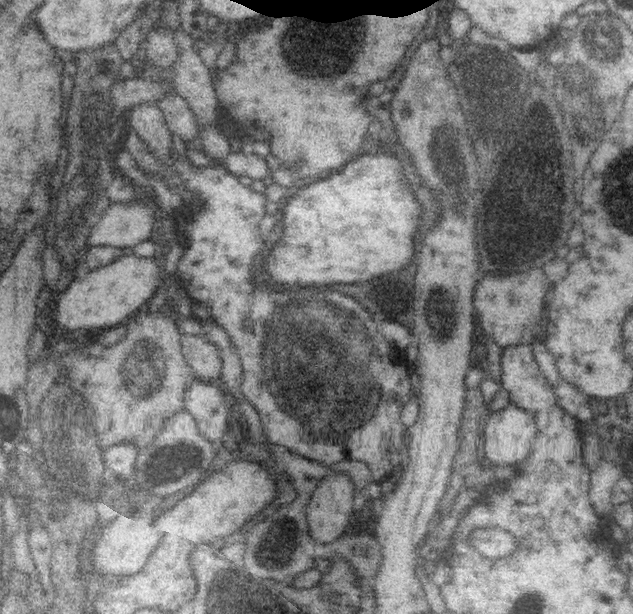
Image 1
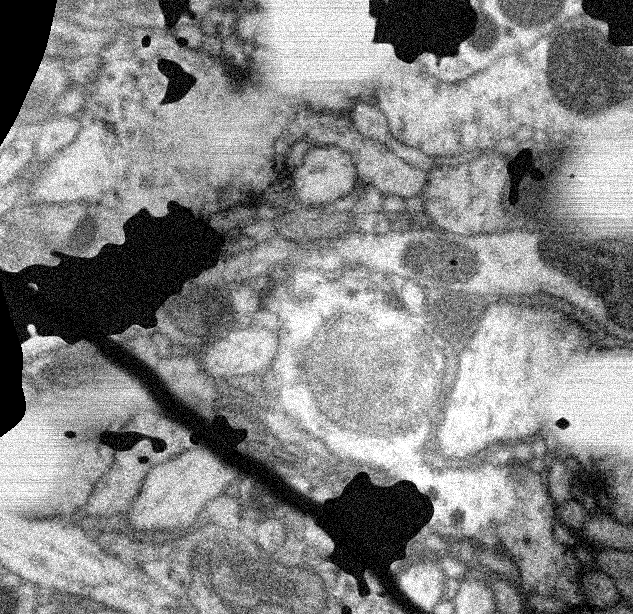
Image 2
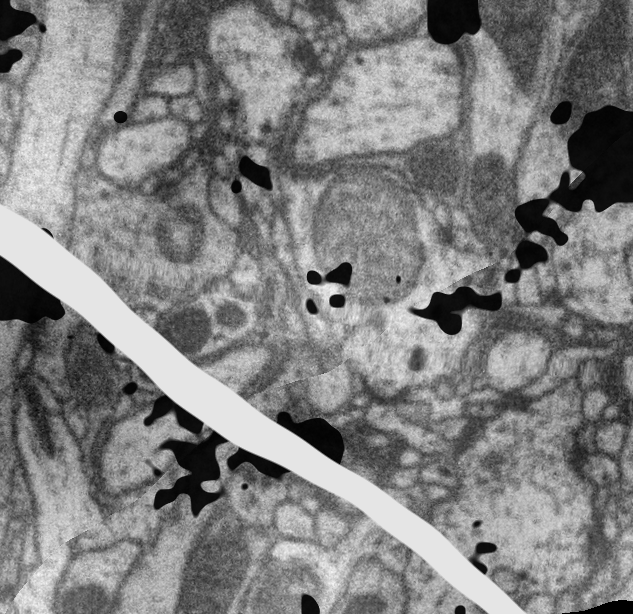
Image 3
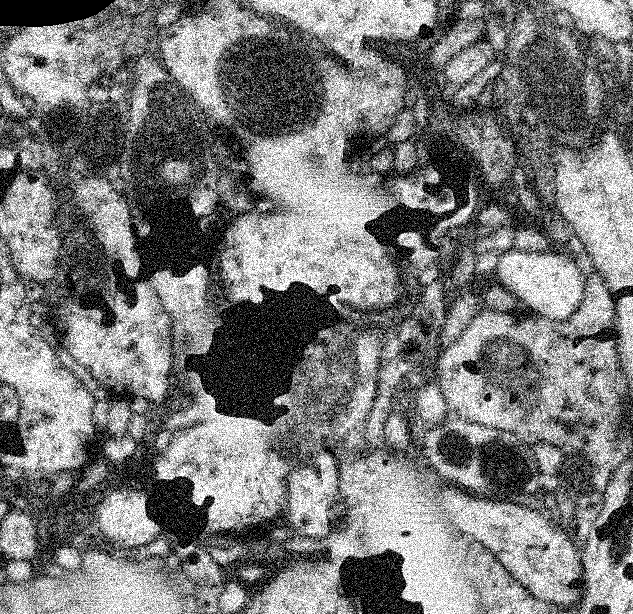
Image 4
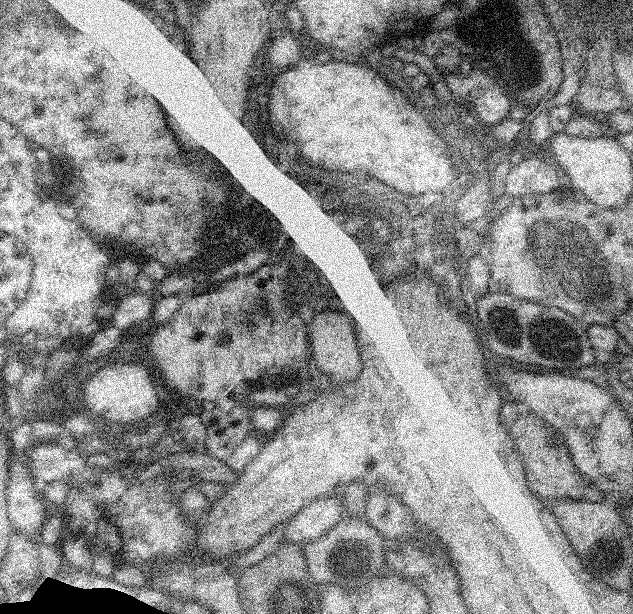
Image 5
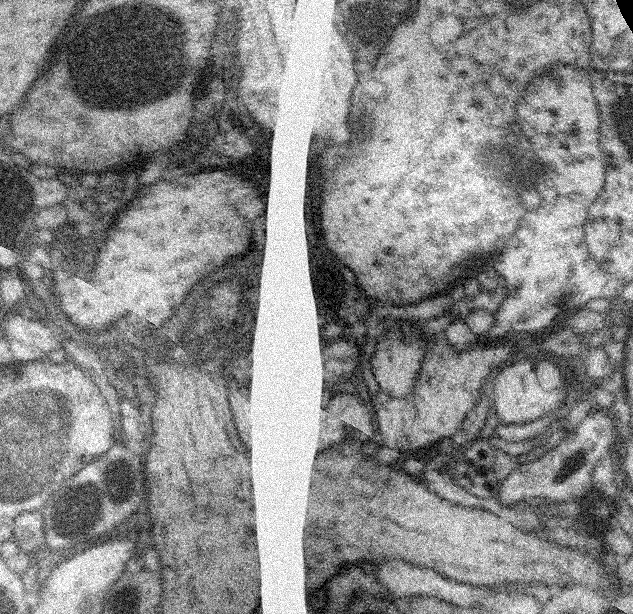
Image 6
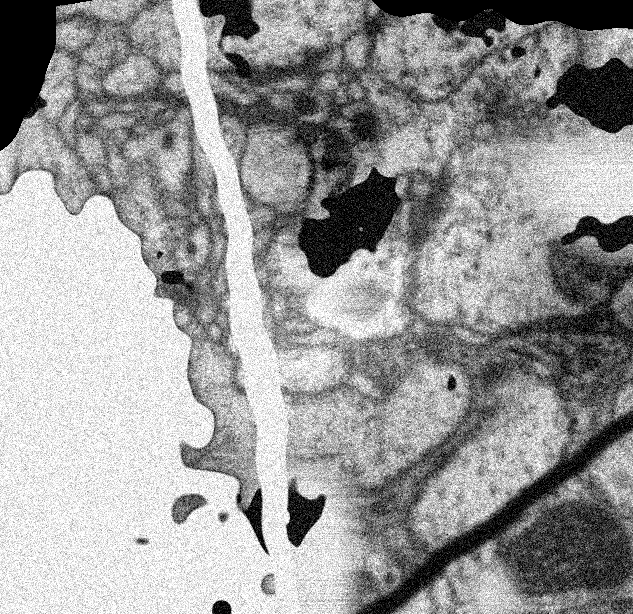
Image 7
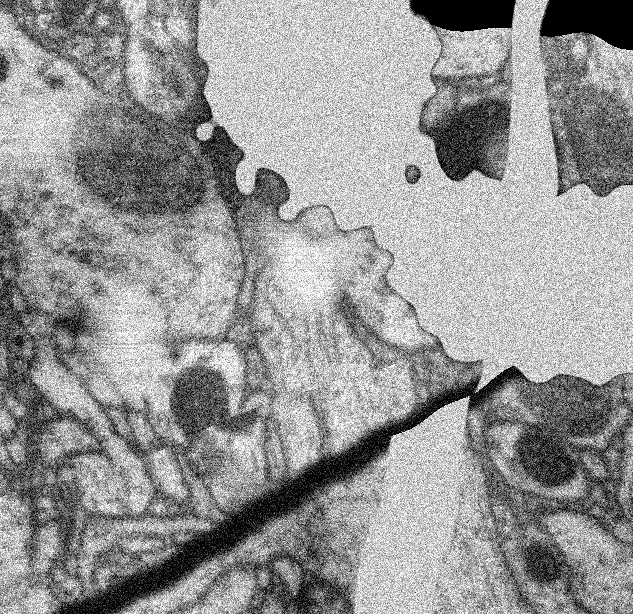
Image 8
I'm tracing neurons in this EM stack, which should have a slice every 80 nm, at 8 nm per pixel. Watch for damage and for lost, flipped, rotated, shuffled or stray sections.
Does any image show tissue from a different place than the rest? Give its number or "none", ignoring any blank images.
none

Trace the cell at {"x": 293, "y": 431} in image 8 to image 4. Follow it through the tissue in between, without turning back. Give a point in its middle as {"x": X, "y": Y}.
{"x": 312, "y": 508}

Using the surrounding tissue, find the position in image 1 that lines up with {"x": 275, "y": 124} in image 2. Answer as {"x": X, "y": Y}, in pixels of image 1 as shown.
{"x": 558, "y": 495}

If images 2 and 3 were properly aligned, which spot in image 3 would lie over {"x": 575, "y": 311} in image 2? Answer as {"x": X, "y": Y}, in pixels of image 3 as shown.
{"x": 472, "y": 51}

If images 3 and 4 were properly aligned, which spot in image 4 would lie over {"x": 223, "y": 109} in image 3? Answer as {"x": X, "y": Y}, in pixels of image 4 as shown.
{"x": 456, "y": 244}

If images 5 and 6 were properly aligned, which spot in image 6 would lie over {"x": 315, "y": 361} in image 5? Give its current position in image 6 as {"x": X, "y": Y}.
{"x": 345, "y": 430}

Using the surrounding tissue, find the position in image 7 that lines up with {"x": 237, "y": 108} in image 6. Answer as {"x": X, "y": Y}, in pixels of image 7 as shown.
{"x": 619, "y": 341}

